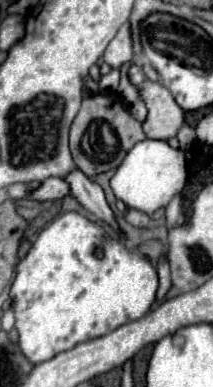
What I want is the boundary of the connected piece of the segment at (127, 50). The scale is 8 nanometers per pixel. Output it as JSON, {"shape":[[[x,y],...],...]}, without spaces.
{"shape":[[[126,22],[118,34],[114,36],[114,40],[108,44],[106,52],[104,52],[104,60],[110,66],[122,66],[124,62],[132,60],[132,34],[130,34],[130,22]]]}

